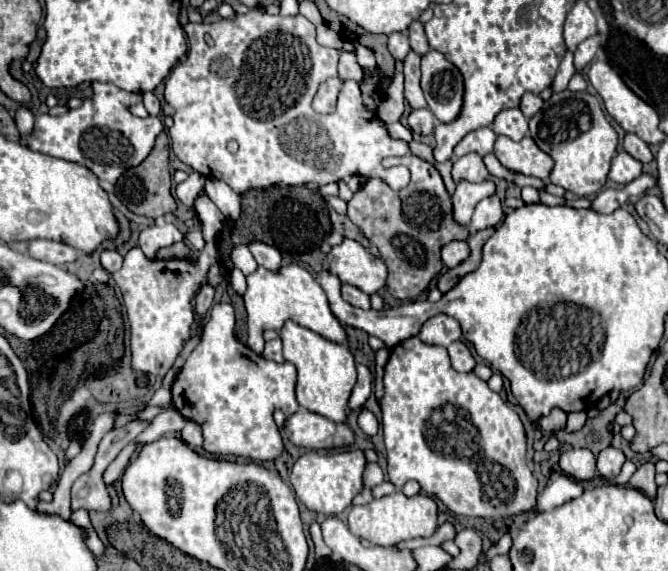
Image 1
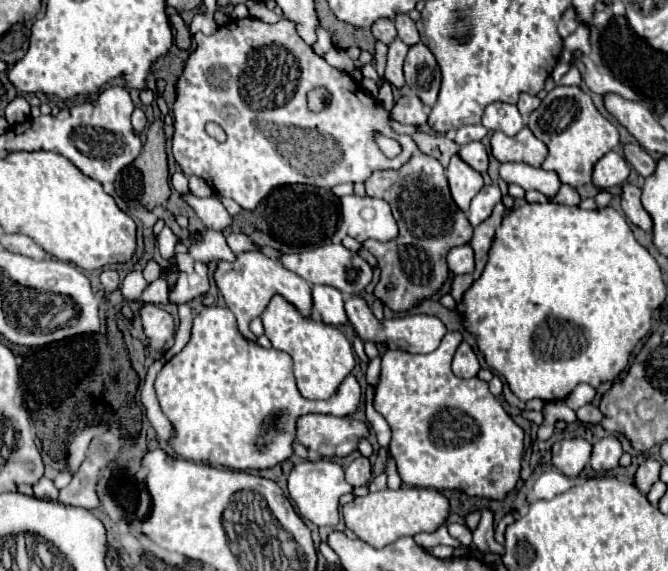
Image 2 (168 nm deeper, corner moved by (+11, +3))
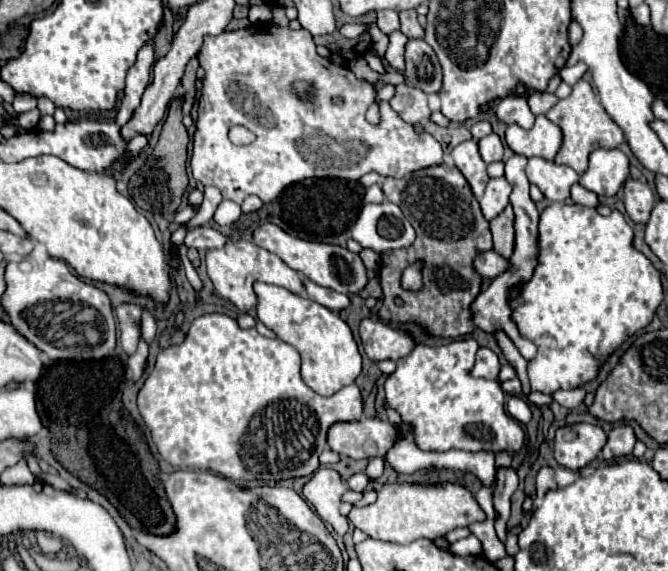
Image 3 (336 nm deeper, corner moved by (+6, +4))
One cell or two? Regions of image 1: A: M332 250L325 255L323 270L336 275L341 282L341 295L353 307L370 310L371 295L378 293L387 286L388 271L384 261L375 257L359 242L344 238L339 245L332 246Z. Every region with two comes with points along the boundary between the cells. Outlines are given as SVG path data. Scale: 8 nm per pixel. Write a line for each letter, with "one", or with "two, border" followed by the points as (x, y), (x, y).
A: two, border (341, 283), (345, 282), (357, 286), (370, 296)

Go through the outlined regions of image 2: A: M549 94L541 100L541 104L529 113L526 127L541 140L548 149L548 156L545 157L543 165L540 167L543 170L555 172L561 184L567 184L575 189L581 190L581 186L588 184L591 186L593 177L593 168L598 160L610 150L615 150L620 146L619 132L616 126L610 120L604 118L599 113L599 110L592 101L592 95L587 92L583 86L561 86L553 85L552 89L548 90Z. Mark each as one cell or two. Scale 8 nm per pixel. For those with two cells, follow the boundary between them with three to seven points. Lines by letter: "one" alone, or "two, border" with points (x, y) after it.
A: one

